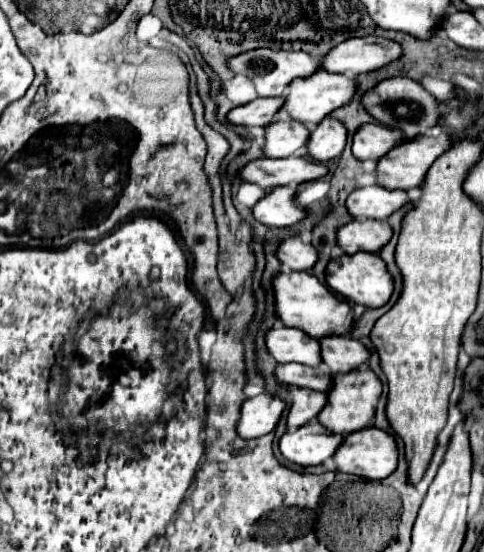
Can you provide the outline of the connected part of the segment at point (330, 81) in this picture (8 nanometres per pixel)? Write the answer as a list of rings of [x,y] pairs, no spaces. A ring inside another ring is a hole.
[[[317,70],[313,74],[309,74],[309,78],[295,78],[289,84],[289,90],[285,90],[283,96],[283,106],[279,116],[289,116],[297,122],[315,122],[319,124],[329,112],[333,112],[335,108],[343,106],[345,102],[349,102],[349,98],[355,92],[355,82],[341,76],[341,74],[331,74],[325,70]]]

